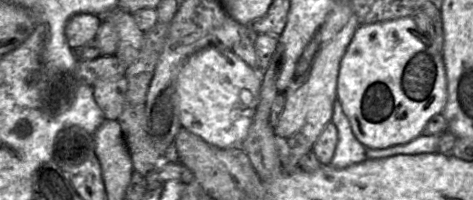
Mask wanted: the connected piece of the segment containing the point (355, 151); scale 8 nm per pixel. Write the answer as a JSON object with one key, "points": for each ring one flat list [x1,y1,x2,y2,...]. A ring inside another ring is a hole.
{"points":[[338,99,334,103,331,122,337,127,338,142,329,165,336,169,342,169,368,159,366,147,355,137]]}

